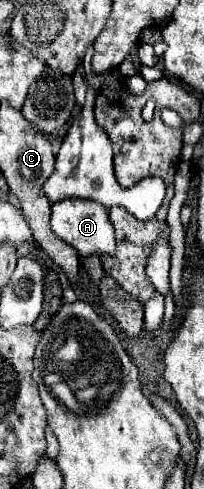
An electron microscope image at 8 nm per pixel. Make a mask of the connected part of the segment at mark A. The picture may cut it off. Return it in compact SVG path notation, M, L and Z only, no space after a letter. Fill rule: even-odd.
M71 200L69 202L55 202L51 206L51 230L69 246L73 246L81 256L91 254L113 254L115 252L115 234L113 224L109 220L109 210L101 206L99 202L81 202Z

